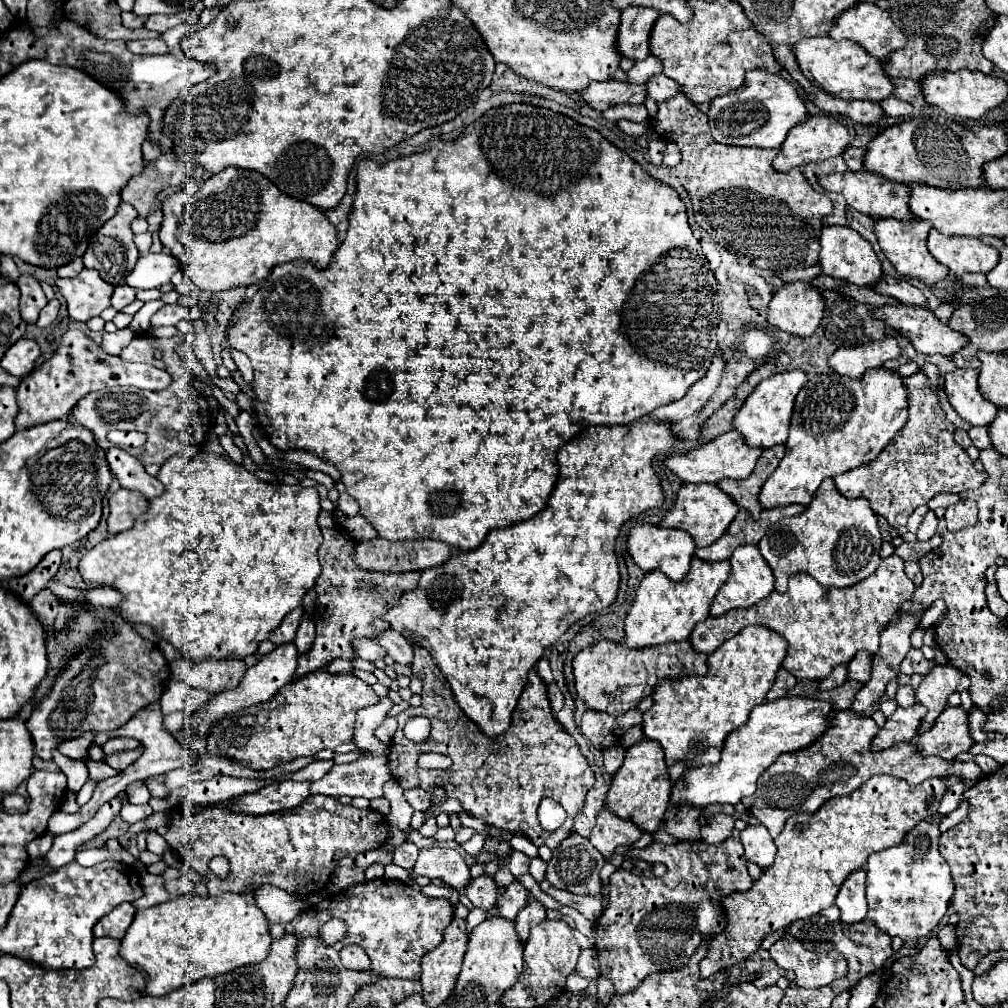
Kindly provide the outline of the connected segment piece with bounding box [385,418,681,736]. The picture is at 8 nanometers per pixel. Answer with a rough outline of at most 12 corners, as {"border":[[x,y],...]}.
{"border":[[671,422],[585,428],[547,506],[385,616],[487,736],[607,608]]}

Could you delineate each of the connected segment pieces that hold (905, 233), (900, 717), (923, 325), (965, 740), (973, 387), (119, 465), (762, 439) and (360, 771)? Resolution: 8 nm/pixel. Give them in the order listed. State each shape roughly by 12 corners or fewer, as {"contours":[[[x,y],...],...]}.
{"contours":[[[925,220],[875,222],[879,246],[907,278],[941,282]],[[923,704],[897,708],[873,738],[875,752],[917,734]],[[881,306],[873,316],[917,352],[953,356],[969,344],[927,308]],[[947,706],[917,736],[923,754],[953,760],[973,746],[967,712]],[[979,370],[945,374],[945,394],[957,414],[987,426],[997,406],[977,386]],[[109,448],[111,472],[121,488],[141,492],[147,500],[164,485],[145,472],[125,450]],[[803,370],[773,374],[733,420],[749,446],[785,444]],[[385,756],[335,764],[311,794],[383,796]]]}

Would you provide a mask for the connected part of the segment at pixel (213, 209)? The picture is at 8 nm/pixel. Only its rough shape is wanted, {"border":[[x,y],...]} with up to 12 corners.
{"border":[[229,166],[165,198],[161,244],[211,292],[325,268],[337,228]]}

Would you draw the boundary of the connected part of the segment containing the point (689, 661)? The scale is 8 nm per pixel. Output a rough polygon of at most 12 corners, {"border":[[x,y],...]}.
{"border":[[599,640],[573,658],[577,696],[621,716],[663,678],[705,676],[689,640],[629,650]]}

